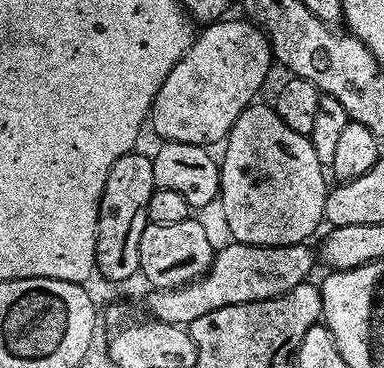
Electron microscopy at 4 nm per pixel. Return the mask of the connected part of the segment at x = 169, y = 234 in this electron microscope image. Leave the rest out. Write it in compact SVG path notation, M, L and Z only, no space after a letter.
M191 218L184 222L175 222L173 226L156 226L147 223L144 234L140 234L140 276L150 283L151 289L178 288L181 284L189 284L191 280L198 279L210 269L210 263L214 261L215 245L210 245L210 236L206 228L197 218Z

